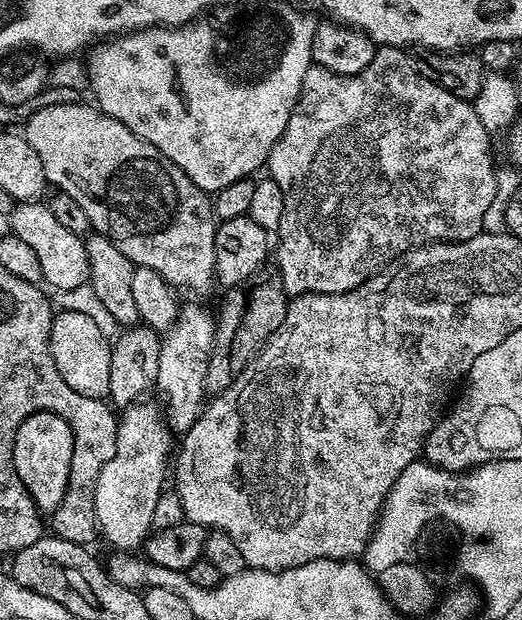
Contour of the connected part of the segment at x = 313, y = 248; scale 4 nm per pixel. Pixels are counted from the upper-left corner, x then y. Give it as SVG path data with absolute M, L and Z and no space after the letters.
M378 47L368 69L356 75L337 75L317 65L311 65L308 73L304 73L300 97L288 117L288 125L266 158L269 178L274 179L276 185L280 185L280 193L284 193L284 217L280 217L276 232L276 255L278 251L277 278L287 296L348 293L416 247L428 243L459 243L483 234L482 218L496 195L497 183L496 164L490 156L491 132L481 124L473 102L448 93L448 89L434 82L406 55L409 54L401 47Z

